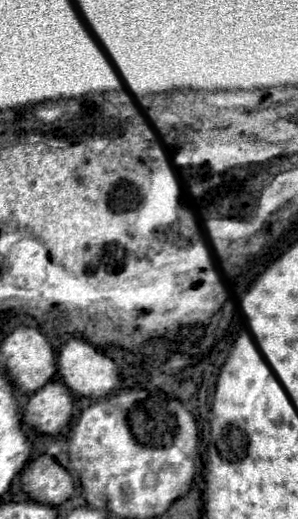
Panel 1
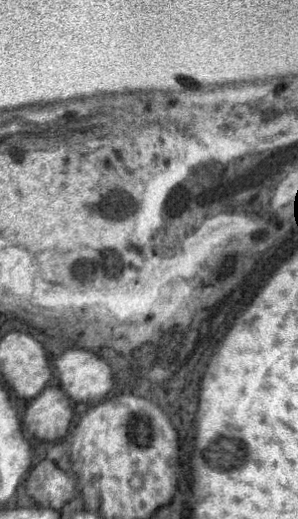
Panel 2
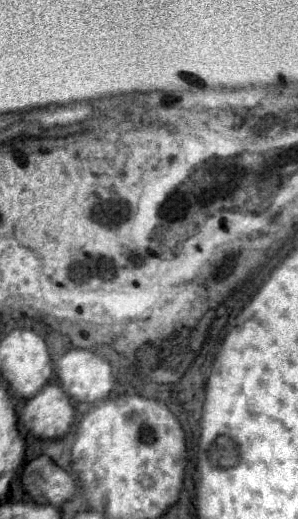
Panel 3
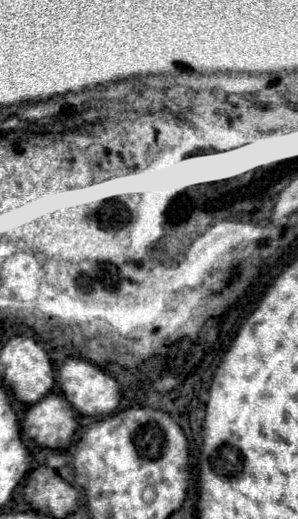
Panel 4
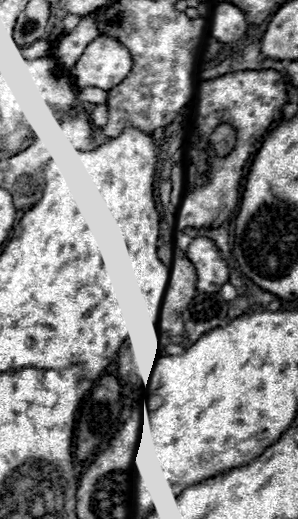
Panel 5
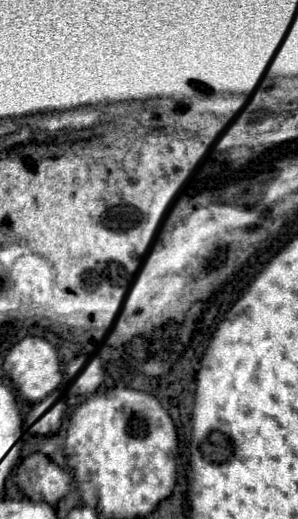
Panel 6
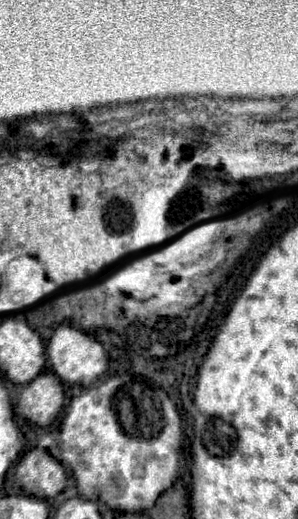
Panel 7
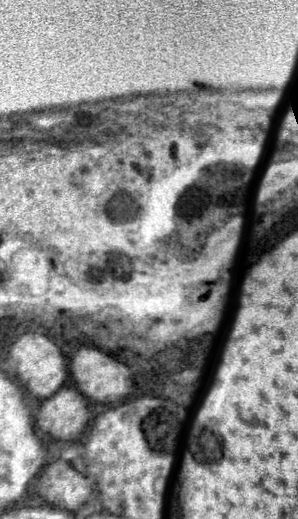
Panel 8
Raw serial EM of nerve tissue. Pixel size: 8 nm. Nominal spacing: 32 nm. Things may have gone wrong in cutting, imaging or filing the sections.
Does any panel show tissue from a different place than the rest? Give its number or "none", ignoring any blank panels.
5

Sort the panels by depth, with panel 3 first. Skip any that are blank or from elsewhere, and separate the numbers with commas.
3, 6, 2, 4, 8, 1, 7

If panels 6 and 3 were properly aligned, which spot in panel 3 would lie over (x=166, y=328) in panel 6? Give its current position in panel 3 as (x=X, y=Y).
(x=178, y=336)

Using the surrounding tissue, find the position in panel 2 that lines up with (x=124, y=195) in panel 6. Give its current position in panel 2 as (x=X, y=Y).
(x=122, y=184)

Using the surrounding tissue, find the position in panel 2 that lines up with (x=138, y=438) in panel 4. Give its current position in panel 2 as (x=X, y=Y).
(x=127, y=424)

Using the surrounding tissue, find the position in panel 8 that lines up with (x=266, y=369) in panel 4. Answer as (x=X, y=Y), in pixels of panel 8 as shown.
(x=240, y=353)

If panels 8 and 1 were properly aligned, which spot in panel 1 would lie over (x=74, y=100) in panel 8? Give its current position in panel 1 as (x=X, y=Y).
(x=77, y=91)

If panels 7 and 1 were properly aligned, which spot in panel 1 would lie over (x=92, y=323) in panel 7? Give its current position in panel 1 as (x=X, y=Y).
(x=104, y=339)

